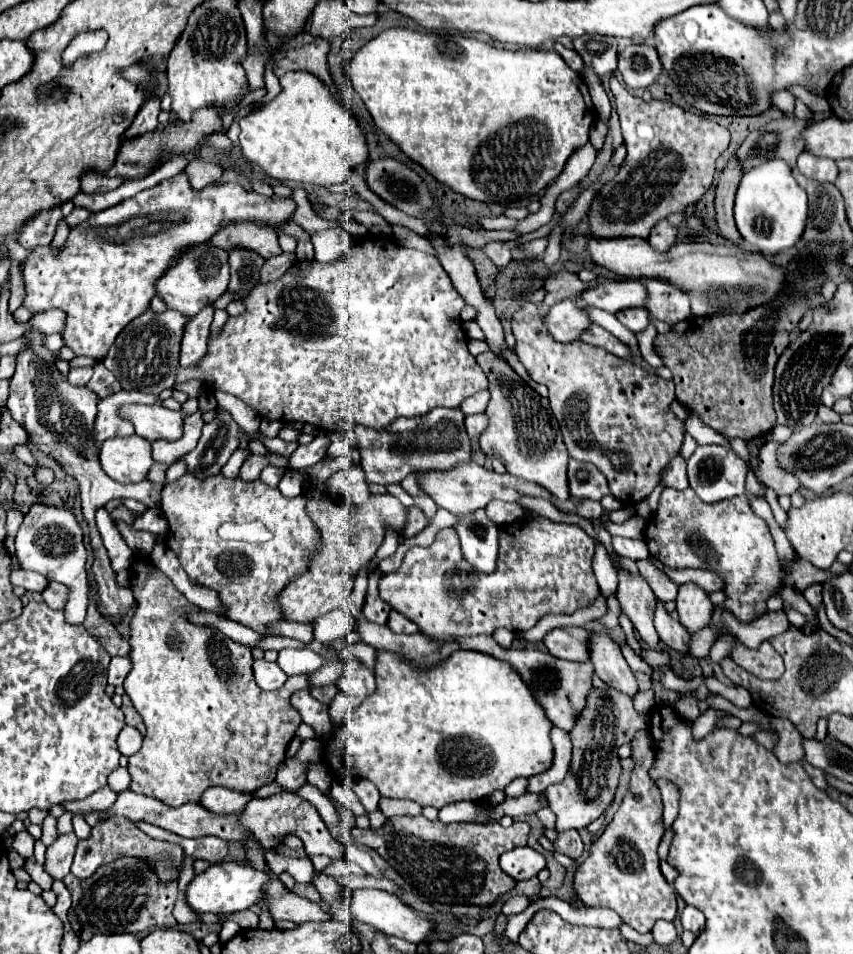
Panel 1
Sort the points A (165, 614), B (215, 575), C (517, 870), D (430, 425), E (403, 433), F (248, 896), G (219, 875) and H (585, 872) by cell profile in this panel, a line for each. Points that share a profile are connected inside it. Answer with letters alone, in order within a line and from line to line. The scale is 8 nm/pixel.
A
B
C
D E
F G
H

